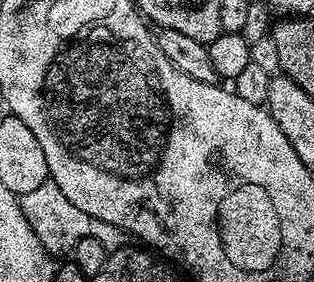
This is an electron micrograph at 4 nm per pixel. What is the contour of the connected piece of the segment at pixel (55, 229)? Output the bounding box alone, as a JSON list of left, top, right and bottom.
[20,179,128,254]

